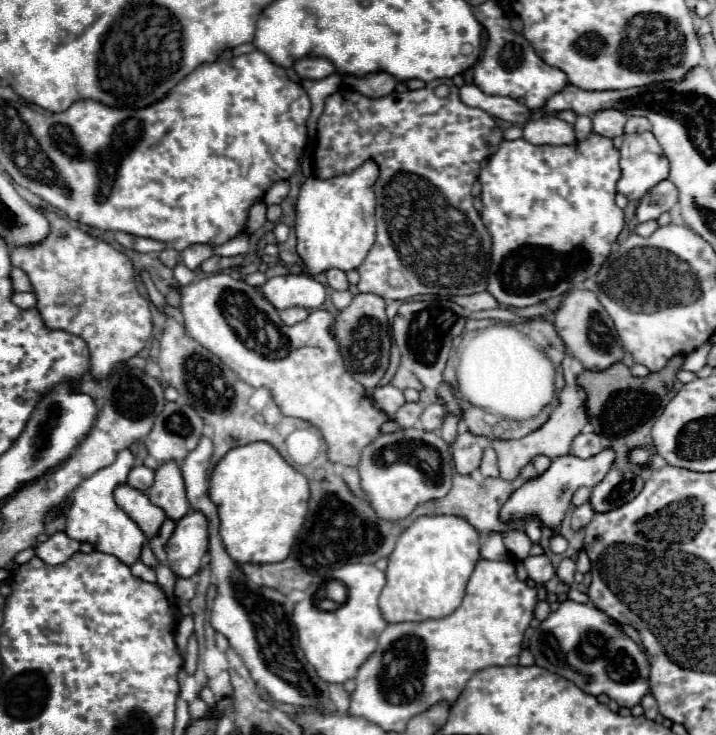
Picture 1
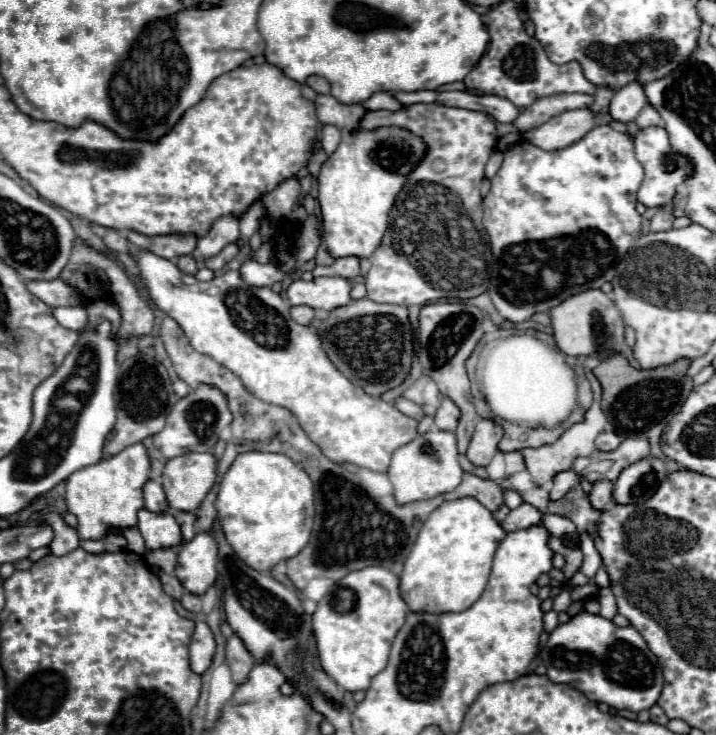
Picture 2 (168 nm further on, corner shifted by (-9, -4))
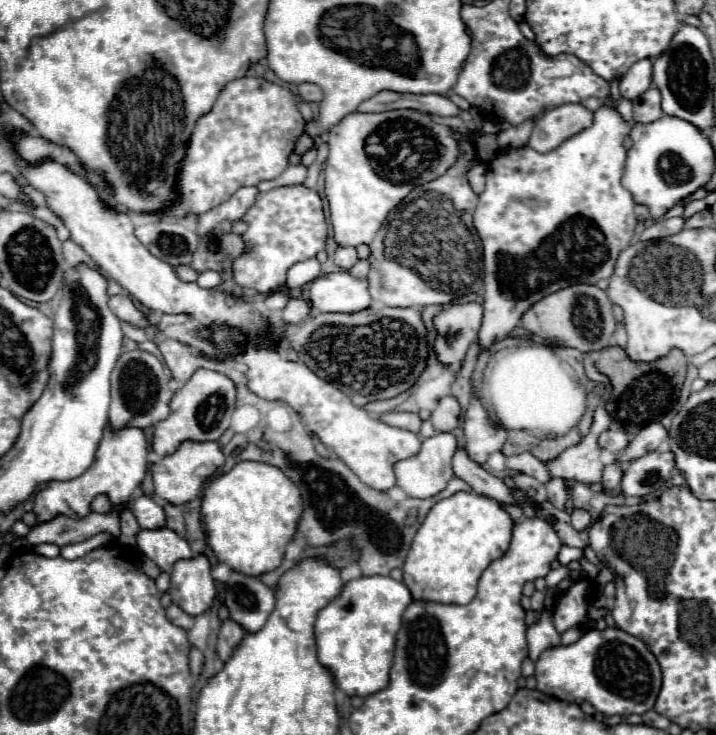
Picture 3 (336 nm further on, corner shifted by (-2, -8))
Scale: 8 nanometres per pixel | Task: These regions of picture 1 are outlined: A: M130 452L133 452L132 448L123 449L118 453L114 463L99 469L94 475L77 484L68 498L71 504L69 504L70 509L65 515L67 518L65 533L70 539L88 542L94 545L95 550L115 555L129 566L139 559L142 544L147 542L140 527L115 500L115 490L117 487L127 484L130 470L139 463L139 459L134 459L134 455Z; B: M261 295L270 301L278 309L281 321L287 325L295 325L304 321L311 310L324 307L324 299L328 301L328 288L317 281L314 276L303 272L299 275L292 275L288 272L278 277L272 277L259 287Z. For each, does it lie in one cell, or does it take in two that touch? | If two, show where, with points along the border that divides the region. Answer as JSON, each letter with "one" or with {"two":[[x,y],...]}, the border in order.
{"A":"one","B":{"two":[[310,310],[304,306],[290,306],[279,312]]}}

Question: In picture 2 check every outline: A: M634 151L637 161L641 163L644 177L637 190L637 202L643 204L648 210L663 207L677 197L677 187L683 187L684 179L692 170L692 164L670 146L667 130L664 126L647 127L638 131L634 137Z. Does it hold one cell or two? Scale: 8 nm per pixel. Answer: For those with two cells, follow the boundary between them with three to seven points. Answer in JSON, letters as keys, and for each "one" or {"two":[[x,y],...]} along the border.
{"A":"one"}

